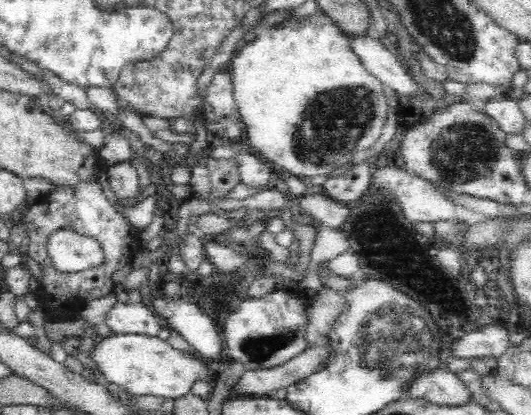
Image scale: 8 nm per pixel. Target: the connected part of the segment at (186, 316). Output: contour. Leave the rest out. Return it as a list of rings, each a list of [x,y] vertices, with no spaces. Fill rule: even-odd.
[[[148,294],[152,299],[150,305],[161,317],[170,317],[178,334],[182,335],[190,347],[199,356],[208,360],[218,360],[220,357],[220,339],[214,331],[212,319],[208,319],[204,313],[200,313],[192,303],[178,301],[174,305],[169,303],[163,295]],[[200,351],[200,352],[197,352]]]

